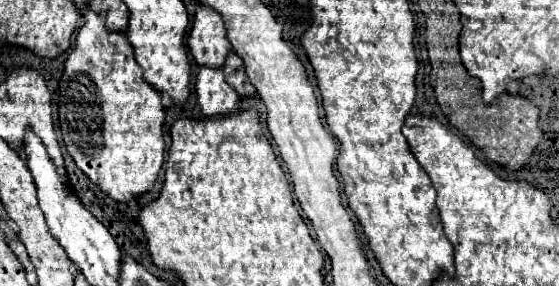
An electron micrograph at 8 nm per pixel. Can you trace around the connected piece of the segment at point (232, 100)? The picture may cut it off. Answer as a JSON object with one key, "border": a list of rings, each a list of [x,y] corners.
{"border":[[[200,66],[196,74],[196,96],[204,116],[230,114],[238,110],[238,94],[228,86],[222,70]]]}

